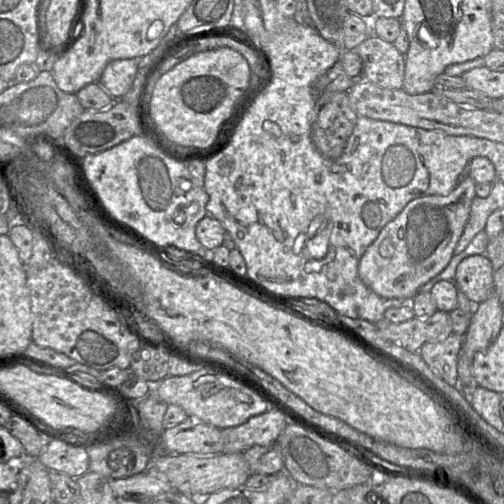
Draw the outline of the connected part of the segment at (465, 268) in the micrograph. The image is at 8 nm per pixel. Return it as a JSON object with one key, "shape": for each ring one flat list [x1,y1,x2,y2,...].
{"shape":[[485,254,470,255,458,264,454,282,470,301,481,303,494,293,493,275,492,264]]}

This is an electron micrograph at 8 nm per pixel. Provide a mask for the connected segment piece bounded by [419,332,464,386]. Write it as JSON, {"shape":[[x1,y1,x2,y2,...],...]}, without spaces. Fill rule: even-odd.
{"shape":[[452,332,444,340,423,344,419,350,426,364,450,386,456,385,457,362,463,336]]}

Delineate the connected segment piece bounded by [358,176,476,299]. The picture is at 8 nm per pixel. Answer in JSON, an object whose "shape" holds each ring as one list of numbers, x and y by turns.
{"shape":[[465,177,447,195,426,195,408,202,404,209,380,231,368,246,358,264,358,275,363,283,383,298,412,299,419,288,438,275,448,265,470,215,476,182]]}

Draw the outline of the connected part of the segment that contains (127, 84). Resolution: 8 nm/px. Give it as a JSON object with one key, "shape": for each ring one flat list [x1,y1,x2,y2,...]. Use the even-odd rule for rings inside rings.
{"shape":[[117,59,106,65,98,82,113,99,121,99,130,90,138,72,139,59]]}

